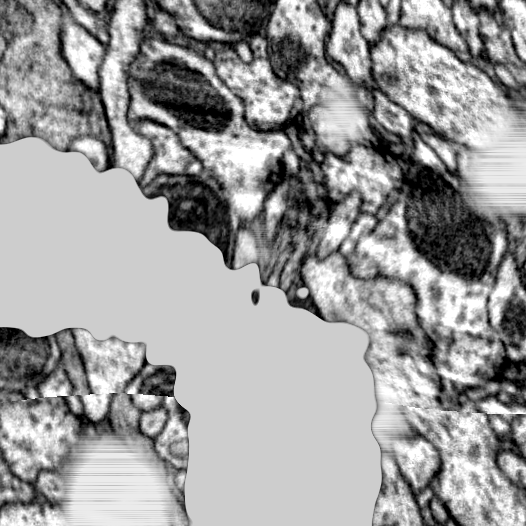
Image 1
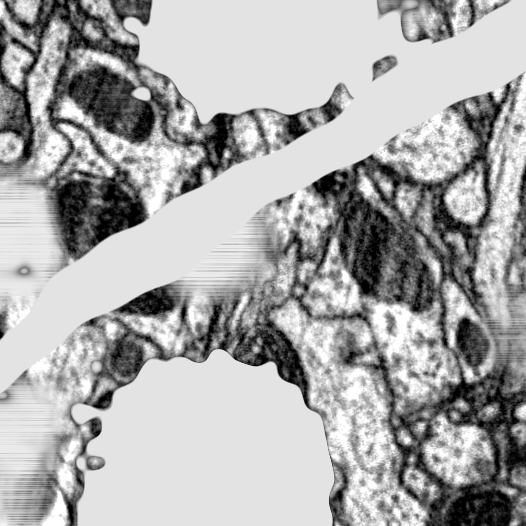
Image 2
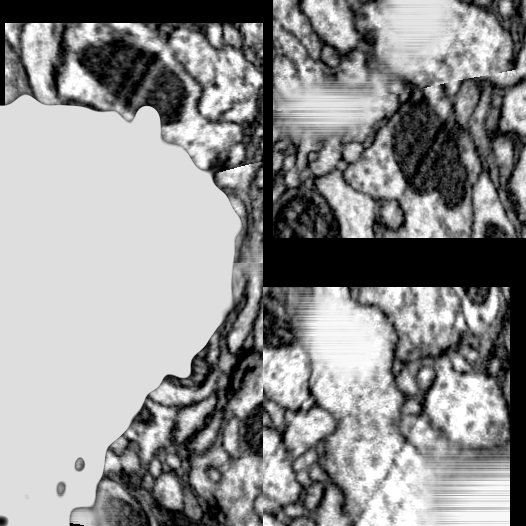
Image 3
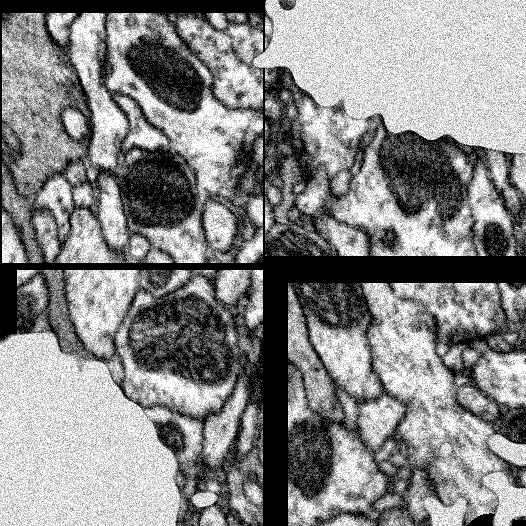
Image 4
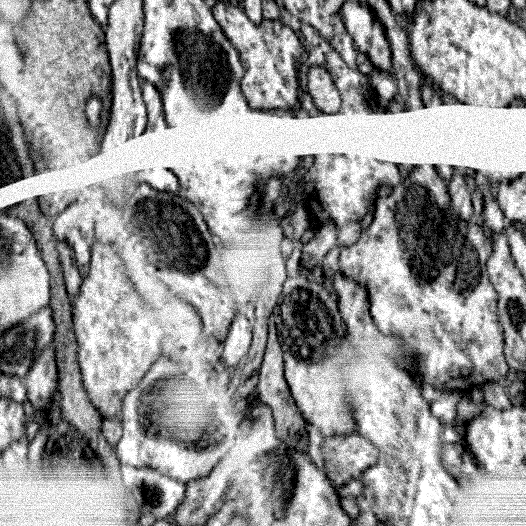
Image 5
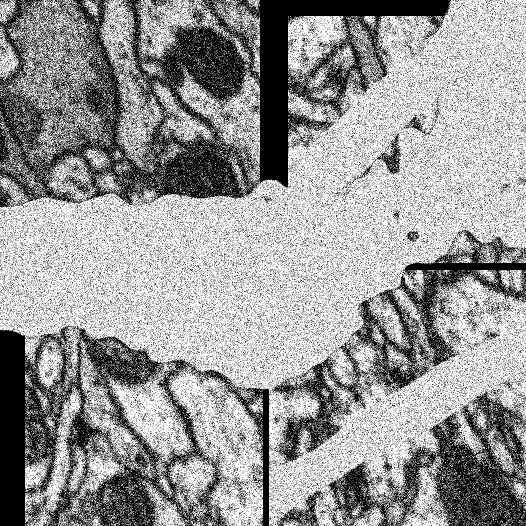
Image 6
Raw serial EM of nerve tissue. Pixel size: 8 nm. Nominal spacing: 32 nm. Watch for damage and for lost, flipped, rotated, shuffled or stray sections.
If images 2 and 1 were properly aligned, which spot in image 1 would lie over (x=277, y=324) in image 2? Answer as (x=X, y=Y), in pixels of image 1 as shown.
(x=313, y=284)

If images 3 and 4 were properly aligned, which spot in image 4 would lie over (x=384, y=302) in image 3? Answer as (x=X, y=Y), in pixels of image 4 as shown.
(x=424, y=294)

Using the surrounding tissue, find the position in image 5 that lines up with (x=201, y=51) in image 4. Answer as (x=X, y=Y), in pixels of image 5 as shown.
(x=234, y=38)

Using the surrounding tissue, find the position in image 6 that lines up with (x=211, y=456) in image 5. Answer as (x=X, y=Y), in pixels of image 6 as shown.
(x=38, y=467)

